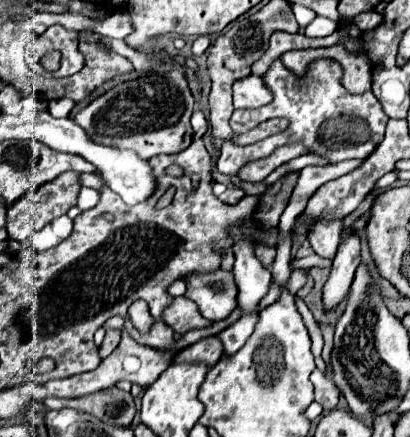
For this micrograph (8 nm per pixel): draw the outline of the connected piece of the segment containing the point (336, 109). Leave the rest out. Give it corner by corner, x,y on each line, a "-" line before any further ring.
279,58
271,64
271,68
261,78
271,90
273,100
263,108
235,110
231,116
231,130
235,134
243,134
269,118
287,118
289,128
281,134
269,136
251,146
223,142
221,156
217,160
217,170
221,174
237,176
239,170
247,162
267,158
269,154
273,154
275,148
283,144
303,144
309,152
325,156
329,164
339,164
349,158
367,158
377,148
377,144
383,140
385,124
389,118
383,112
379,100
375,98
372,91
359,94
359,96
349,94
341,84
343,66
337,60
317,58
307,66
303,76
297,76

